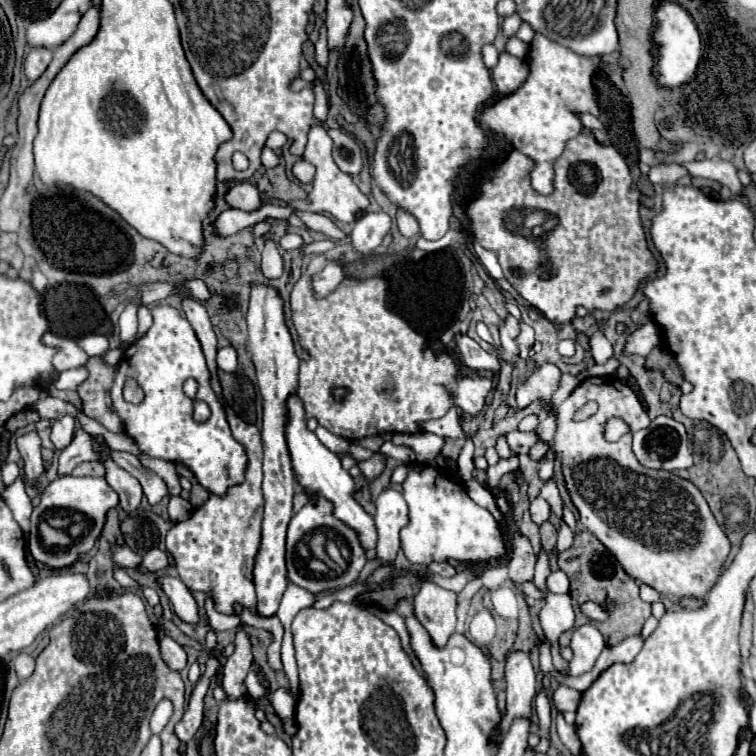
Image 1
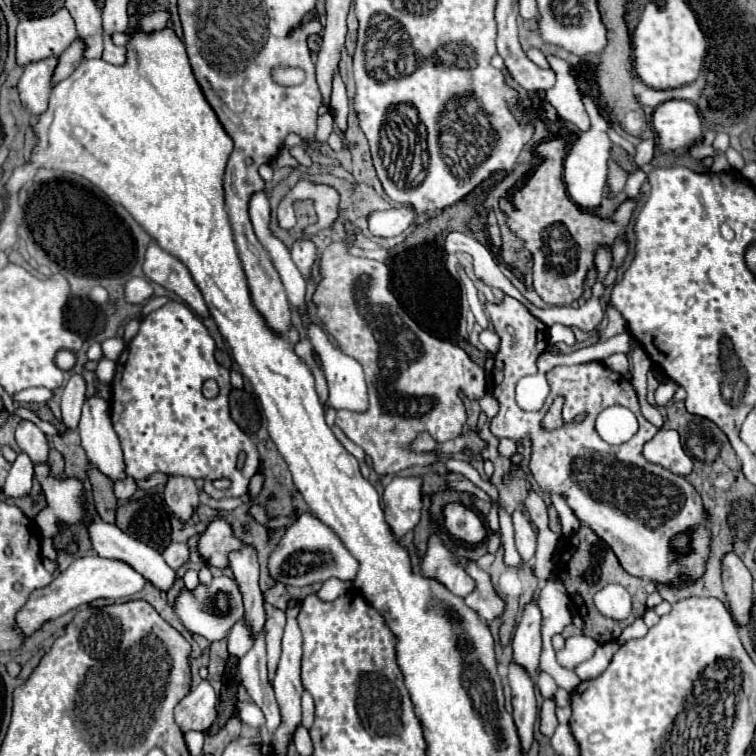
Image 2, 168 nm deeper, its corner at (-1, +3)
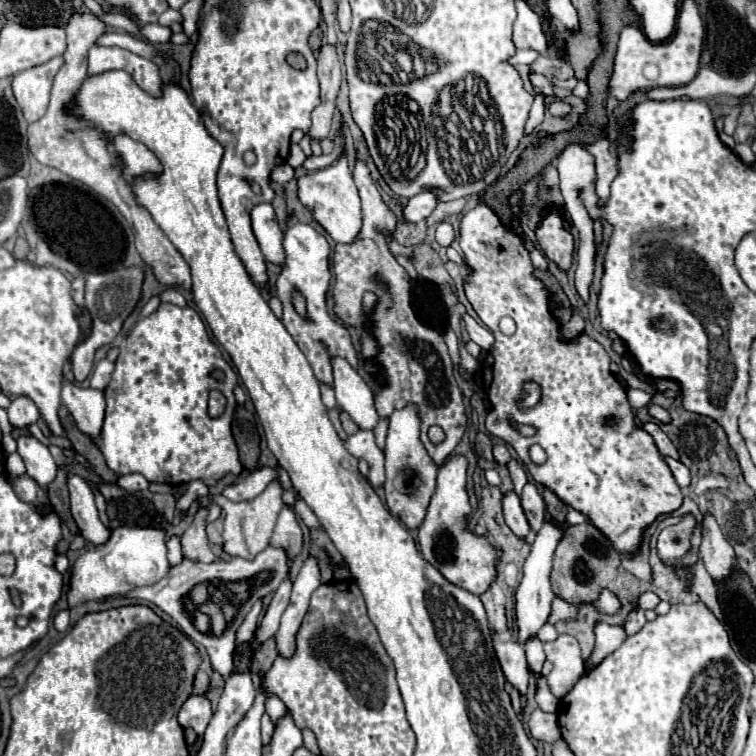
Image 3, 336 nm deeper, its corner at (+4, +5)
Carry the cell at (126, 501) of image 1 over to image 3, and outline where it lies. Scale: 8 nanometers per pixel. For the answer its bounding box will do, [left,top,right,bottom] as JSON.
[62,382,104,440]

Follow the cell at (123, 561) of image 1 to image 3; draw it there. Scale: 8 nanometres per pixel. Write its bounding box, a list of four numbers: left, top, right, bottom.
[68,472,110,546]

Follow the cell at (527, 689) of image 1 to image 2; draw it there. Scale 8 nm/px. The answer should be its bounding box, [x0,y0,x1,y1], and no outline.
[513,600,541,678]

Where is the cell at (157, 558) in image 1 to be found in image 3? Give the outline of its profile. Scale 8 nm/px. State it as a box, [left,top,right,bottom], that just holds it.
[180,508,216,562]

